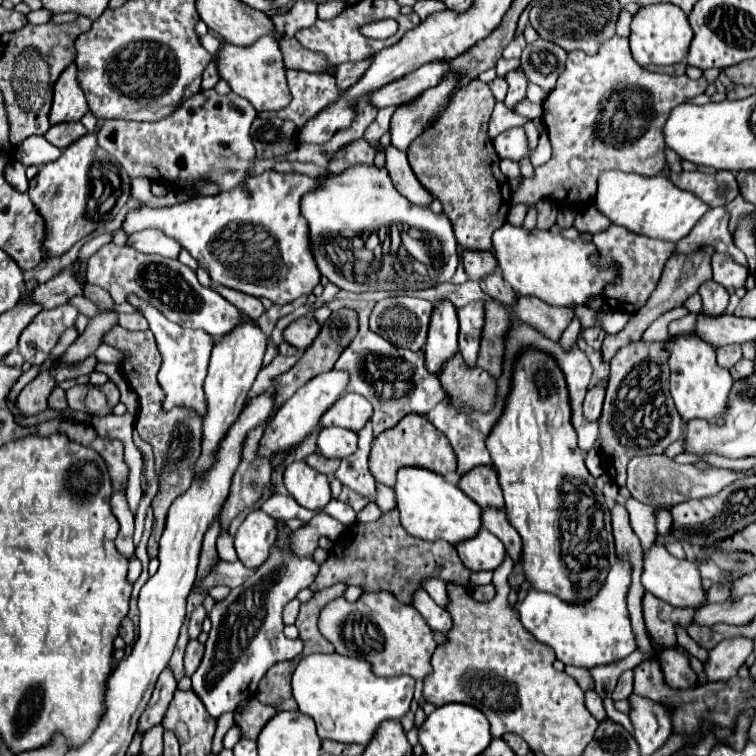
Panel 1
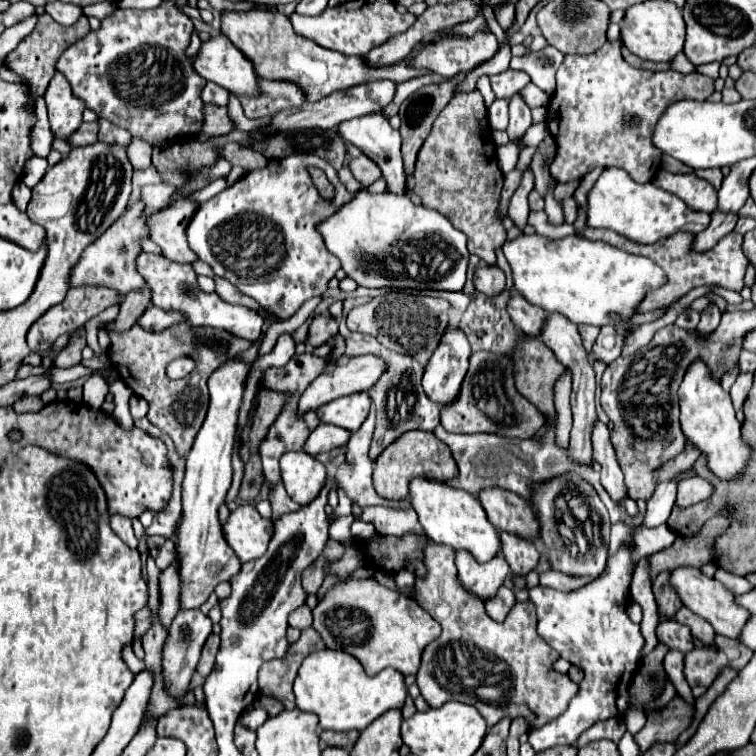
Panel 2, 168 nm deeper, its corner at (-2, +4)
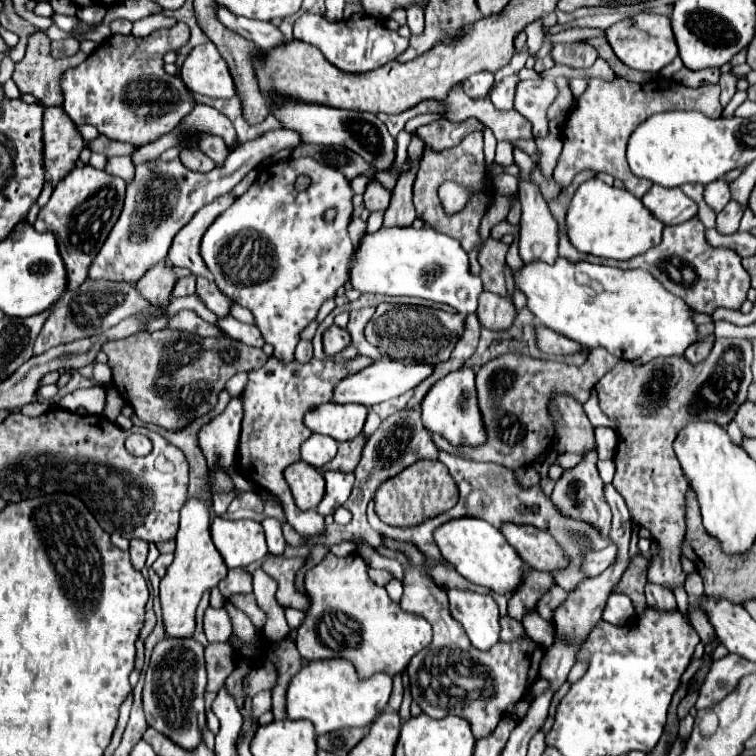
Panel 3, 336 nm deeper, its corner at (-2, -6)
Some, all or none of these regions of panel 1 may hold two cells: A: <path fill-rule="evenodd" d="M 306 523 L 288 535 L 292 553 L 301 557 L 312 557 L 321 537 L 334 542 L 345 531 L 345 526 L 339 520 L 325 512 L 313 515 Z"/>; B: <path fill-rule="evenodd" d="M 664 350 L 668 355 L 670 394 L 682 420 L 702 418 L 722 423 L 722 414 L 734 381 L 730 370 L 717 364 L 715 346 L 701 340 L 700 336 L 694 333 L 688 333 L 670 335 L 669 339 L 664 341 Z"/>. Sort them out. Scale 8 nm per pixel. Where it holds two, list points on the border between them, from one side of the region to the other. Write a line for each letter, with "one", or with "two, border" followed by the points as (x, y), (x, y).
A: one
B: one

